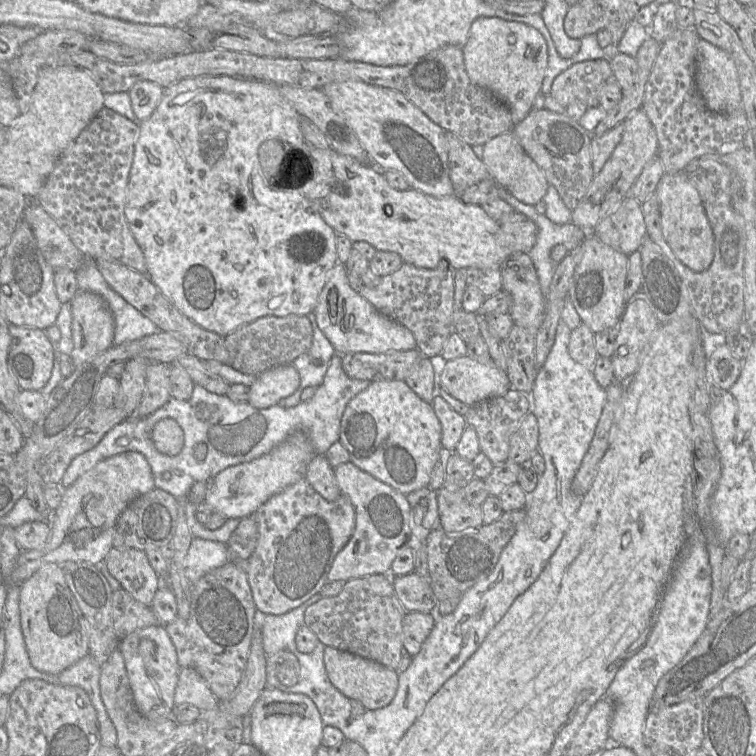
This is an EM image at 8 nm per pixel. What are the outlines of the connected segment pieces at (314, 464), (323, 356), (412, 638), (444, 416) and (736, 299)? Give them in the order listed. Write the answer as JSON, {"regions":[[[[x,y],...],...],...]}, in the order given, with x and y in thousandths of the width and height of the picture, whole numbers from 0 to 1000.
{"regions":[[[[417,602],[407,615],[405,634],[411,644],[433,663],[444,663],[451,656],[442,619],[430,602]]],[[[415,413],[409,414],[406,418],[414,435],[413,456],[409,464],[398,468],[386,479],[386,483],[396,493],[397,508],[388,521],[368,532],[376,540],[394,536],[398,532],[398,521],[403,513],[425,509],[437,476],[446,467],[438,452],[422,435]]],[[[538,810],[532,820],[533,856],[544,868],[554,864],[562,845],[571,835],[577,812],[574,810]]],[[[575,522],[570,534],[583,561],[586,597],[589,601],[601,598],[618,563],[616,554],[601,544],[582,522]]],[[[927,206],[917,210],[901,228],[922,250],[942,302],[944,311],[942,348],[934,357],[919,360],[894,340],[876,308],[868,251],[848,271],[854,308],[892,351],[905,378],[915,414],[923,423],[927,435],[960,442],[966,435],[984,425],[984,339],[987,321],[984,291],[971,278],[967,269],[967,234],[963,221],[946,212],[944,208]]]]}

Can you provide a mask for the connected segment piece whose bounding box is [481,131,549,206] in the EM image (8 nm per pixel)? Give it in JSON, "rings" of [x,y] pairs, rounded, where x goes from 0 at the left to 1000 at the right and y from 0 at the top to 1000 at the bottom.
{"rings":[[[677,173],[661,177],[643,188],[639,192],[636,212],[649,235],[687,266],[706,272],[720,262],[726,246],[721,230],[693,200]]]}

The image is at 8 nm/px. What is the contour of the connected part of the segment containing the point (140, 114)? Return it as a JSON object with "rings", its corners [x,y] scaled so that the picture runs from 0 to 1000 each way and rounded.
{"rings":[[[196,106],[183,107],[169,120],[175,146],[184,161],[202,151],[216,128],[216,122],[217,116]]]}

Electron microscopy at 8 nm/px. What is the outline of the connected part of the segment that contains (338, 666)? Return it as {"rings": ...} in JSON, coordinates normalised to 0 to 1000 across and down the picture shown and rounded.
{"rings":[[[431,854],[429,880],[438,903],[462,925],[476,927],[484,939],[512,934],[526,910],[526,889],[500,876],[478,868]]]}

